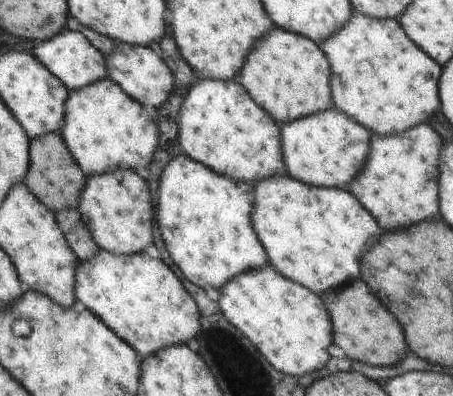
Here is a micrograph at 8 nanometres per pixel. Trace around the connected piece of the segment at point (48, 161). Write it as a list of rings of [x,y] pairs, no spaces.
[[[46,133],[42,137],[30,139],[30,159],[28,173],[24,175],[23,184],[52,212],[62,209],[78,208],[80,195],[86,185],[86,175],[82,167],[72,157],[71,151],[67,149],[63,137],[58,133]]]

